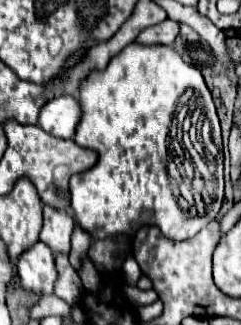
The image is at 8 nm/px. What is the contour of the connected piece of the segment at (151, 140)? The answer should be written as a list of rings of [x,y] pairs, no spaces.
[[[127,45],[117,57],[109,61],[105,69],[93,69],[79,85],[79,105],[81,105],[81,121],[75,131],[75,143],[81,147],[91,147],[97,151],[97,165],[87,169],[85,173],[77,173],[71,177],[71,209],[75,211],[77,225],[91,233],[93,239],[105,239],[119,233],[135,235],[135,231],[143,225],[157,225],[165,237],[169,239],[187,239],[193,237],[203,225],[207,225],[221,207],[221,189],[213,195],[211,211],[205,215],[189,215],[183,211],[169,187],[167,175],[167,157],[169,157],[169,141],[167,141],[167,125],[171,125],[171,109],[175,109],[175,101],[179,101],[179,93],[183,89],[195,89],[203,93],[203,105],[207,109],[207,117],[217,125],[215,105],[211,93],[205,85],[203,75],[191,63],[185,63],[181,55],[171,45]]]

